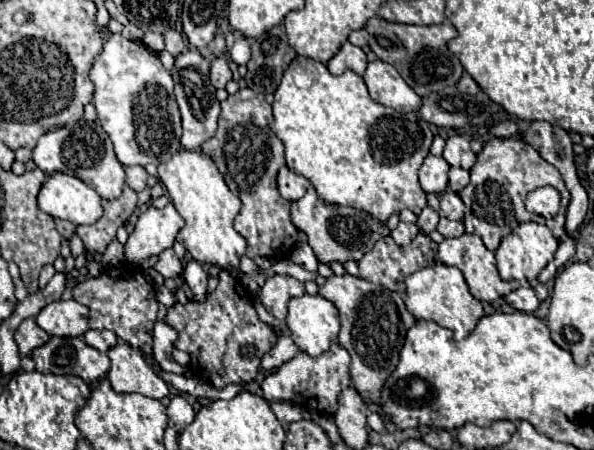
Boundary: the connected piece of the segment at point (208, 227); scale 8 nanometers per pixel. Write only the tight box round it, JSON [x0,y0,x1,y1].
[158,148,246,278]

